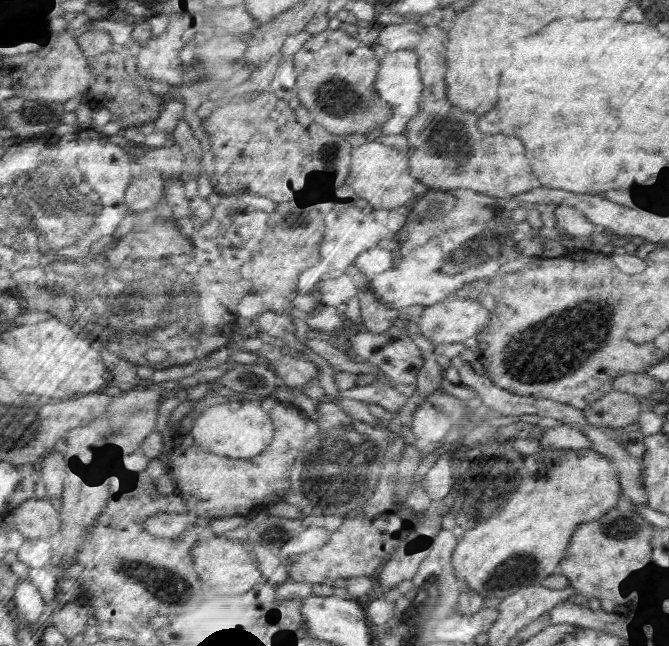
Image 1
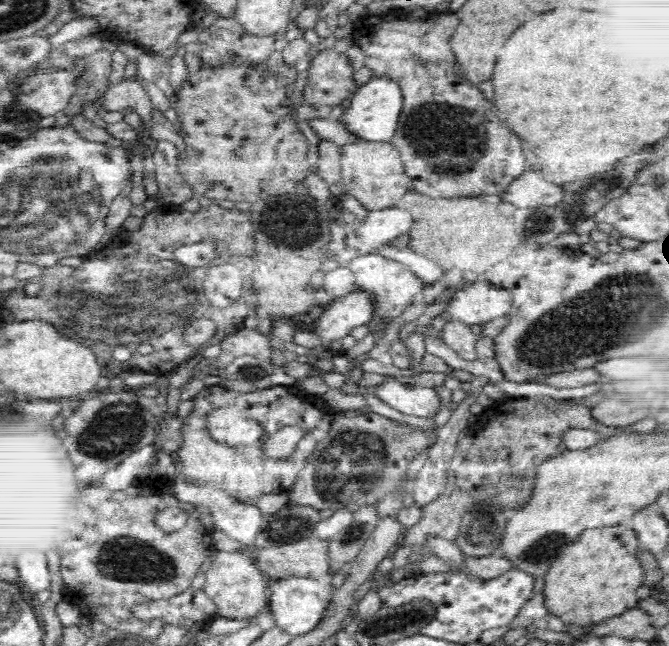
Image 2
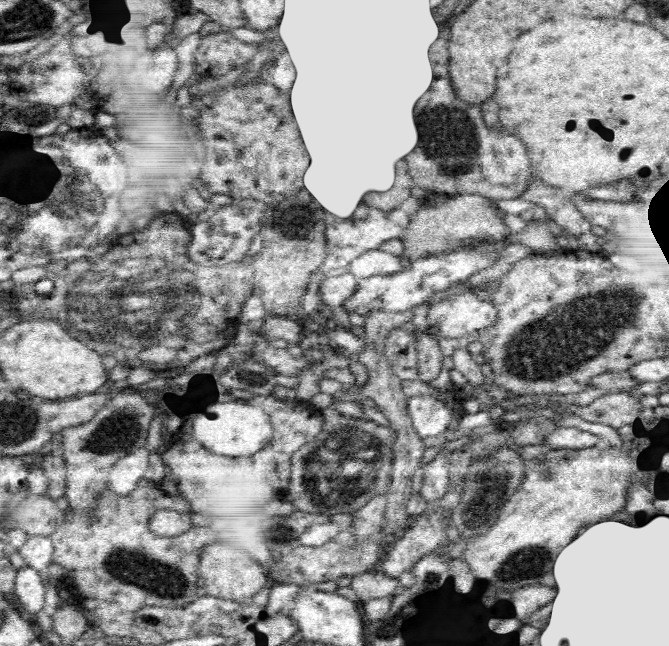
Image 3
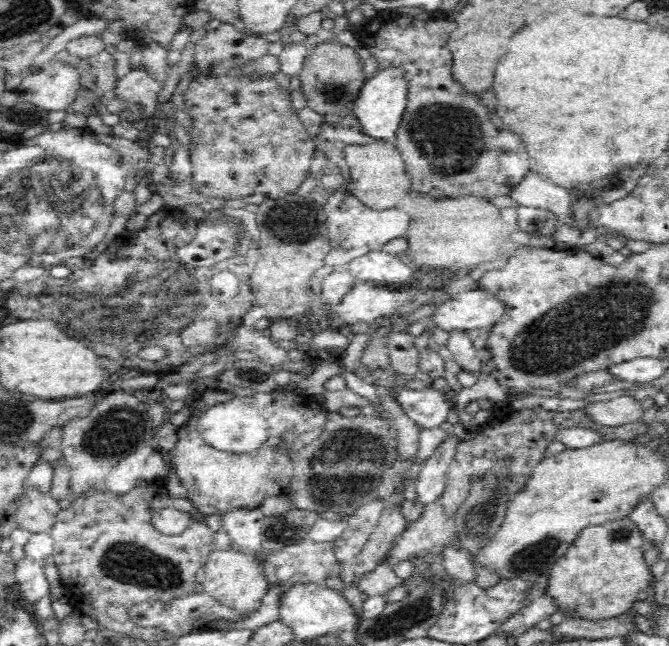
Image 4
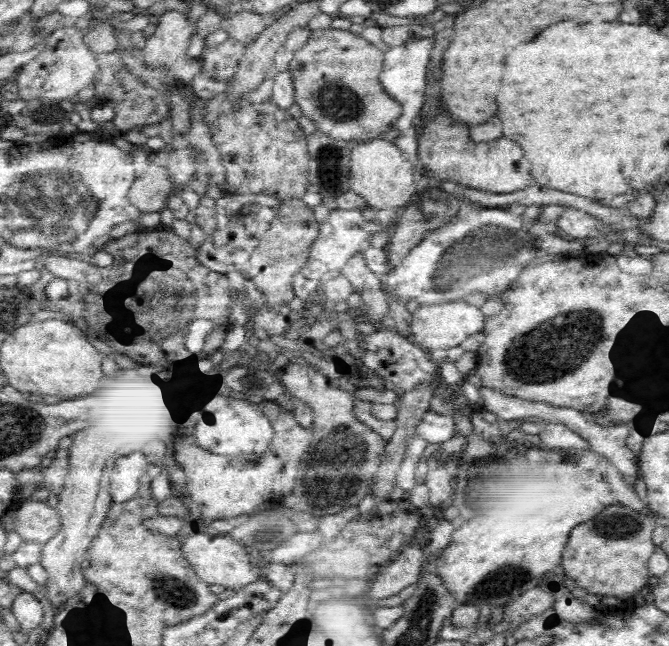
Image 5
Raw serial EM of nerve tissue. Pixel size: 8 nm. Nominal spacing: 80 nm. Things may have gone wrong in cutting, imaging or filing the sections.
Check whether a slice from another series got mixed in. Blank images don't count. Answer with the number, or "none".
none

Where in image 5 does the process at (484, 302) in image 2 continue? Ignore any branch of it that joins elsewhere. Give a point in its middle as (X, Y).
(445, 326)

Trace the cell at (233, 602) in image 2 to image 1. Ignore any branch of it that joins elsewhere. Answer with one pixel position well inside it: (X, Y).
(226, 565)

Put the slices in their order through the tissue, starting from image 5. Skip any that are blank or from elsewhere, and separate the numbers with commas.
5, 1, 3, 4, 2

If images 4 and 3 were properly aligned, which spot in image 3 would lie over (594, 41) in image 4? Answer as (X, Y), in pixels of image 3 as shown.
(594, 41)

